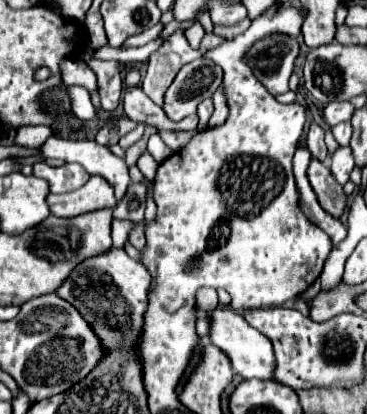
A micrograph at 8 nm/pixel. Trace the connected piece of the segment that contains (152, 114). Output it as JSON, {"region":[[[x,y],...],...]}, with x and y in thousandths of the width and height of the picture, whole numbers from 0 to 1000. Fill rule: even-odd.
{"region":[[[351,213],[335,237],[335,261],[341,261],[341,275],[357,285],[357,290],[373,290],[373,295],[390,295],[401,304],[428,304],[433,314],[531,314],[537,309],[537,275],[493,290],[493,295],[471,295],[450,280],[444,261],[422,256],[406,232],[379,213]]]}

